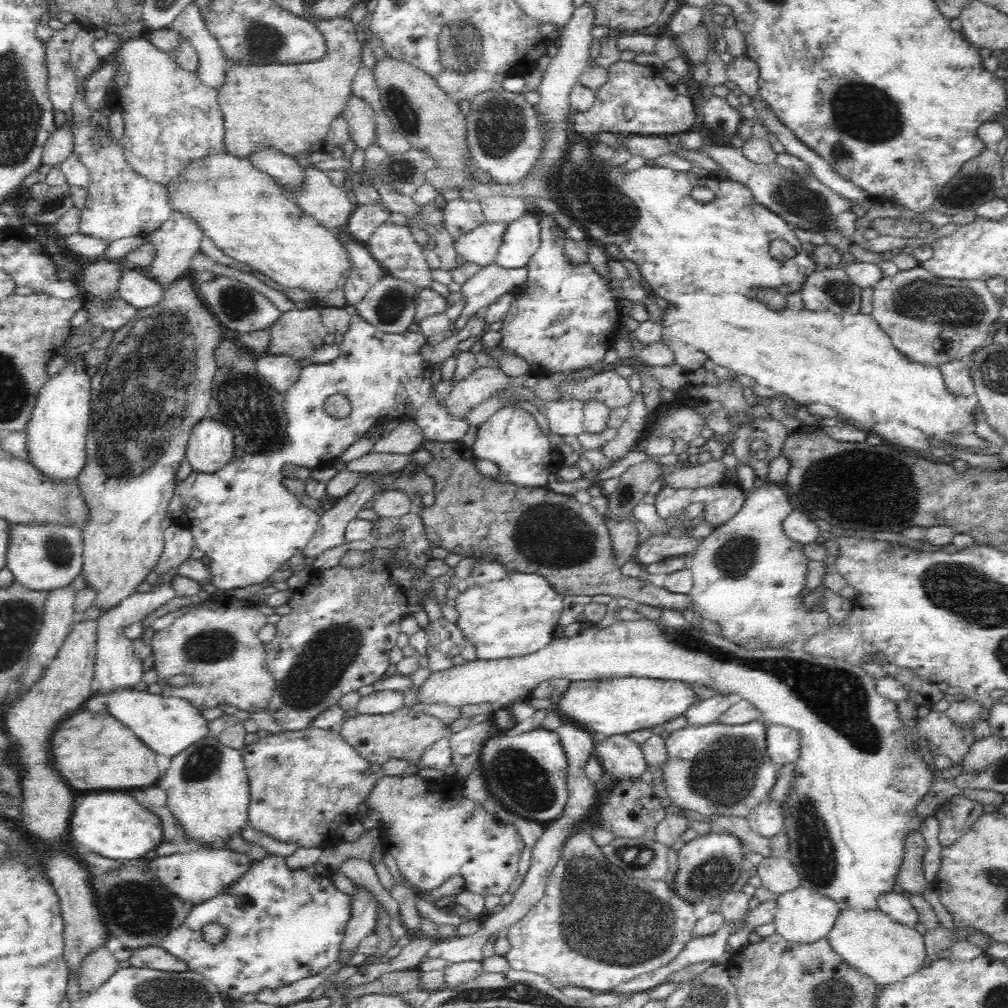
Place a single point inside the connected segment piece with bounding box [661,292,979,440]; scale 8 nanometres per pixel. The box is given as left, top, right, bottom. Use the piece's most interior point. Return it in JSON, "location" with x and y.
{"location":[847,362]}

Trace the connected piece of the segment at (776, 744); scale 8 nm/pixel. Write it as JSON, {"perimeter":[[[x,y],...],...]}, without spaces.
{"perimeter":[[[770,725],[766,743],[769,758],[776,768],[794,765],[799,760],[801,741],[796,730],[784,725]]]}

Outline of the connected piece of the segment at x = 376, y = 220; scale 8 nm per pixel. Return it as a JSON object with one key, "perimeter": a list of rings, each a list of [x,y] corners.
{"perimeter":[[[355,205],[347,221],[348,235],[366,246],[374,231],[389,221],[389,213],[382,205]]]}

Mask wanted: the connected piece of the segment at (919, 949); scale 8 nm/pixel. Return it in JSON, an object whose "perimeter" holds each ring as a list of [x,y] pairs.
{"perimeter":[[[882,911],[839,913],[827,939],[844,962],[874,981],[878,988],[893,985],[924,967],[925,940],[916,929],[892,920]]]}

